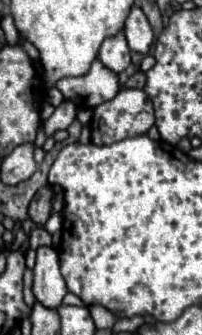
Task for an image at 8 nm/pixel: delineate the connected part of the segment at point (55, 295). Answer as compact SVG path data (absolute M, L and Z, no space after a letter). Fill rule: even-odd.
M38 248L36 252L36 266L34 266L34 284L32 292L36 296L36 302L42 306L48 306L50 310L56 310L62 304L62 298L68 294L66 282L60 274L60 262L58 252L54 248Z

